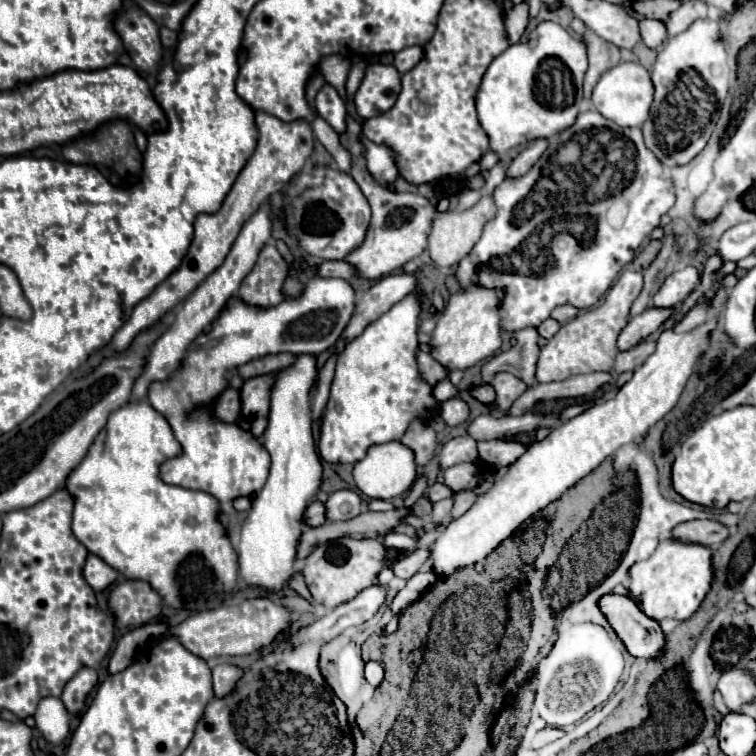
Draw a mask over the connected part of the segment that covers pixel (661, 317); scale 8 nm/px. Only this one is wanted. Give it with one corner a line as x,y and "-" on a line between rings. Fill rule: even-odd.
646,309
638,317
630,319
628,325
620,331
616,347
618,351
628,351
634,345
638,345
642,339
646,339
650,333
654,333
662,323
672,315
672,309

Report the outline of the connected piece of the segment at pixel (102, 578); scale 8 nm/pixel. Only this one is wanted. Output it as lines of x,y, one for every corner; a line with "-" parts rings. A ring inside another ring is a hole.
88,555
86,557
86,565
84,565
84,577
88,581
88,585
94,591
102,591
106,589
110,583
114,583
114,579
118,577
118,571
114,567
110,567
108,563
104,563
100,557
96,555

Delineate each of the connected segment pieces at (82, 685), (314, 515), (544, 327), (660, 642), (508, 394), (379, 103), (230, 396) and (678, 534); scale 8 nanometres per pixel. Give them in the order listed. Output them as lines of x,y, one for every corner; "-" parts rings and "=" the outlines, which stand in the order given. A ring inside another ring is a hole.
82,667
72,679
70,683
66,683
64,693
62,693
62,701
66,705
66,709
70,713
78,713
84,707
86,695
92,691
92,687
98,683
98,673
94,669
=
312,501
304,511
304,523
308,527
318,527
324,523
324,505
320,501
=
546,319
540,327
538,327
538,335
544,337
544,339
552,339
554,333
560,329
560,323
554,321
554,319
=
602,595
598,607
634,657
658,657
664,649
664,635
656,621
648,619
636,601
622,595
=
498,373
492,383
490,383
494,389
496,389
496,405
502,409
502,411
508,411
508,407
512,405
512,401
516,397
520,397
524,393
524,383
522,379
514,377
512,373
=
372,63
364,71
364,79
354,95
356,115
362,119
388,111
400,93
400,75
392,65
=
228,387
220,399
214,403
214,413
218,419
226,421
226,423
234,423
238,421
238,411
242,409
242,401
240,401
240,391
=
688,521
680,523
670,533
672,539
682,539
682,543
702,543
704,547
716,547
728,537
728,529
718,521

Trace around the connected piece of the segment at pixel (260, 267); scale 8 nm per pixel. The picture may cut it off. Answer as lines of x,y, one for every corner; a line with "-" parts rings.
266,245
260,251
254,269
244,277
238,289
238,297
256,307
278,305
286,299
284,283
288,279
288,271
290,267
278,249
274,245

